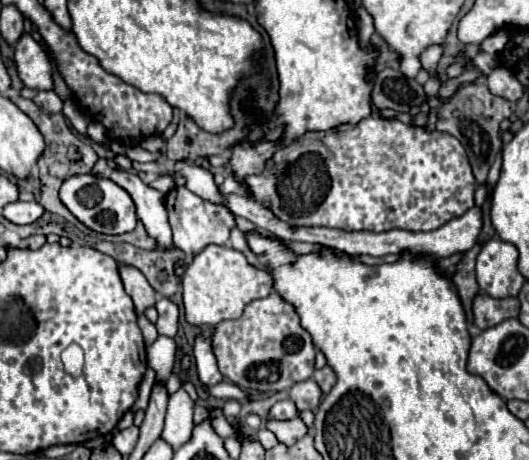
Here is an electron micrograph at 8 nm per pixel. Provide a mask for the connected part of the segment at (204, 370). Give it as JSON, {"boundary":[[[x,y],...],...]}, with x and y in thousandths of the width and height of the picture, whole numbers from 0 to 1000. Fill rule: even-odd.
{"boundary":[[[395,713],[380,717],[380,726],[372,730],[369,752],[365,752],[365,778],[369,778],[369,800],[372,800],[372,813],[376,813],[380,830],[391,835],[391,839],[406,839],[414,830],[422,830],[423,820],[410,804],[410,783],[399,765],[395,730],[399,730]]]}

